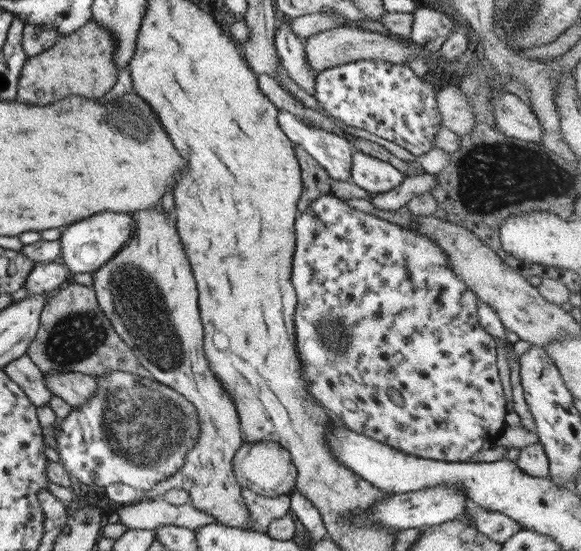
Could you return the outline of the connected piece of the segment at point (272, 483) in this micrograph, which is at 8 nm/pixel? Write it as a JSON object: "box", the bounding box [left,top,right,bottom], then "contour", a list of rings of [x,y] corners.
{"box":[233,440,298,497],"contour":[[[273,440],[243,443],[234,455],[233,471],[243,488],[264,497],[290,495],[297,486],[298,471],[291,453]]]}

